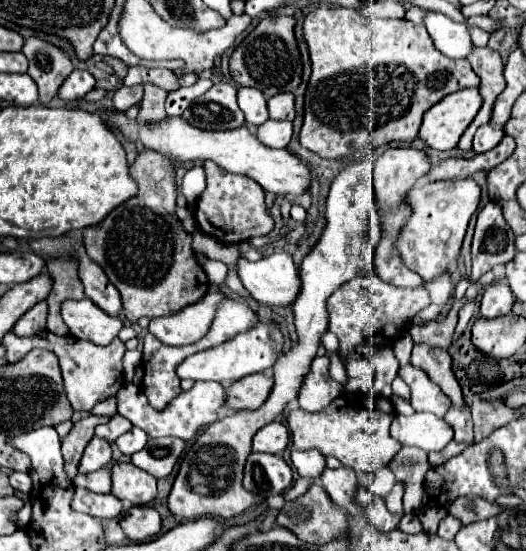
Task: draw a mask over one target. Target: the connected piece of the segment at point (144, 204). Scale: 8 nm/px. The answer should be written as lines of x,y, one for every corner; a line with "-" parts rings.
145,150
129,168
129,174
139,184
137,196
119,204
99,224
87,226
83,230
83,246
87,256
111,276
123,298
125,316
135,324
143,316
169,316
199,302
209,290
209,280
191,258
191,236
183,230
175,212
175,168
159,152

